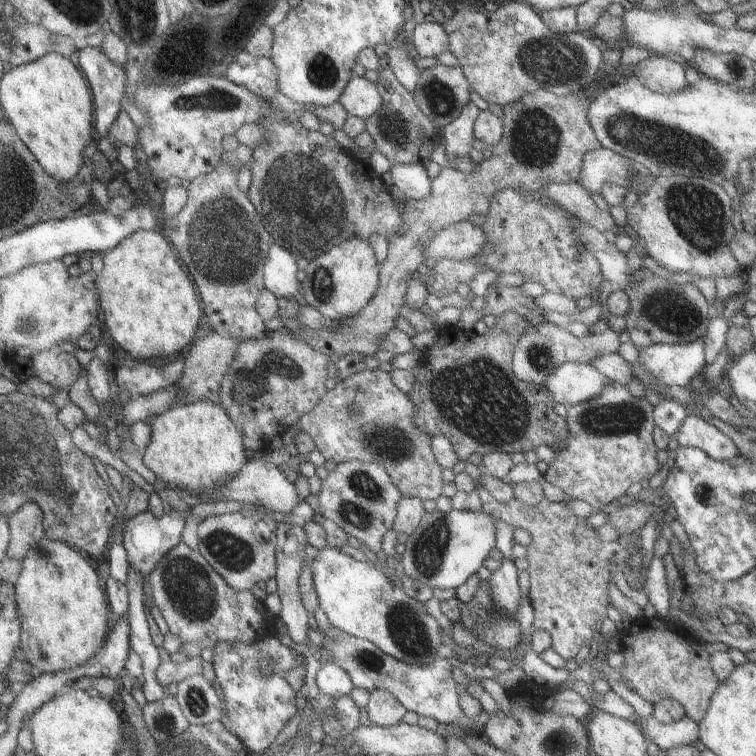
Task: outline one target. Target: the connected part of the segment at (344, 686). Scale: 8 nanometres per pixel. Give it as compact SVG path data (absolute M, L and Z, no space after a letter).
M321 660L321 667L316 674L319 692L332 698L350 695L355 687L350 675L334 662Z

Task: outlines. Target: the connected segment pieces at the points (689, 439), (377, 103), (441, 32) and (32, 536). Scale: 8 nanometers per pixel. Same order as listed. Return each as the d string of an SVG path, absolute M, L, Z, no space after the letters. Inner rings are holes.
M687 415L674 437L683 447L699 448L719 461L728 461L739 454L732 439L712 423L696 415Z
M353 76L346 84L339 101L349 116L366 120L382 106L383 100L376 88L366 77Z
M418 17L409 27L411 40L421 57L438 57L449 50L447 32L440 23L426 22Z
M26 503L9 523L13 537L8 558L14 558L23 564L32 548L47 537L44 509L38 503Z

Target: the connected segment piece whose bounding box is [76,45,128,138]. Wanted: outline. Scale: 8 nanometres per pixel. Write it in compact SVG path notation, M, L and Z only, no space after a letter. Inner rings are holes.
M100 45L97 47L85 46L79 52L76 60L87 74L87 79L95 94L97 129L102 138L106 134L110 134L112 125L119 119L120 113L123 111L122 100L128 90L127 66L112 60Z

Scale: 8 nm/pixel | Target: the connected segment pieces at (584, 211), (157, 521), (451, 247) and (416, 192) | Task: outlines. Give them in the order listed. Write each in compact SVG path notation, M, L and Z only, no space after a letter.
M577 181L569 183L550 183L543 189L534 193L544 193L554 199L564 210L568 210L580 221L596 228L600 232L614 232L617 236L628 232L626 228L619 227L609 211L600 209L590 193Z
M149 509L127 521L125 526L124 544L129 552L132 567L144 576L145 586L148 578L160 563L168 556L171 550L183 543L183 536L187 525L189 514L164 512L163 516L156 516Z
M468 219L443 228L427 244L427 258L470 260L478 257L487 246L487 234L479 223Z
M398 163L391 167L390 176L408 198L420 200L430 192L431 178L422 165Z

